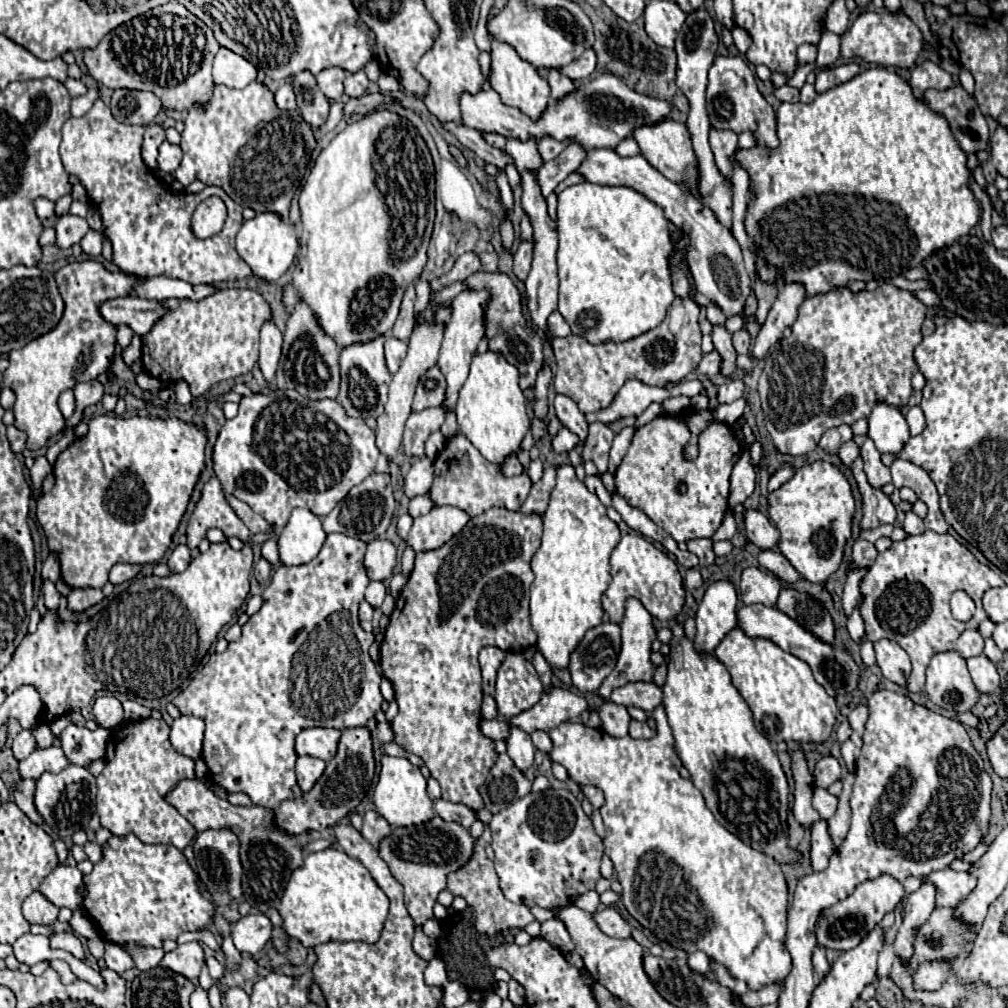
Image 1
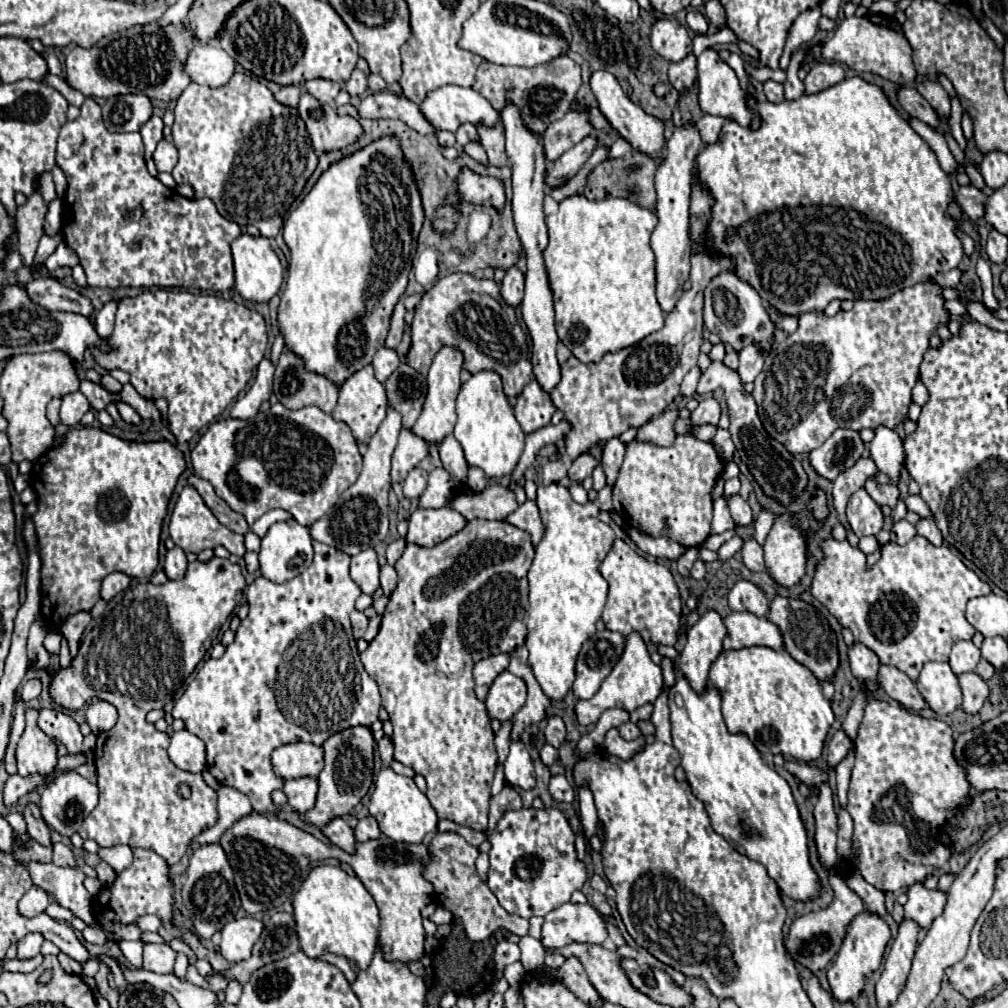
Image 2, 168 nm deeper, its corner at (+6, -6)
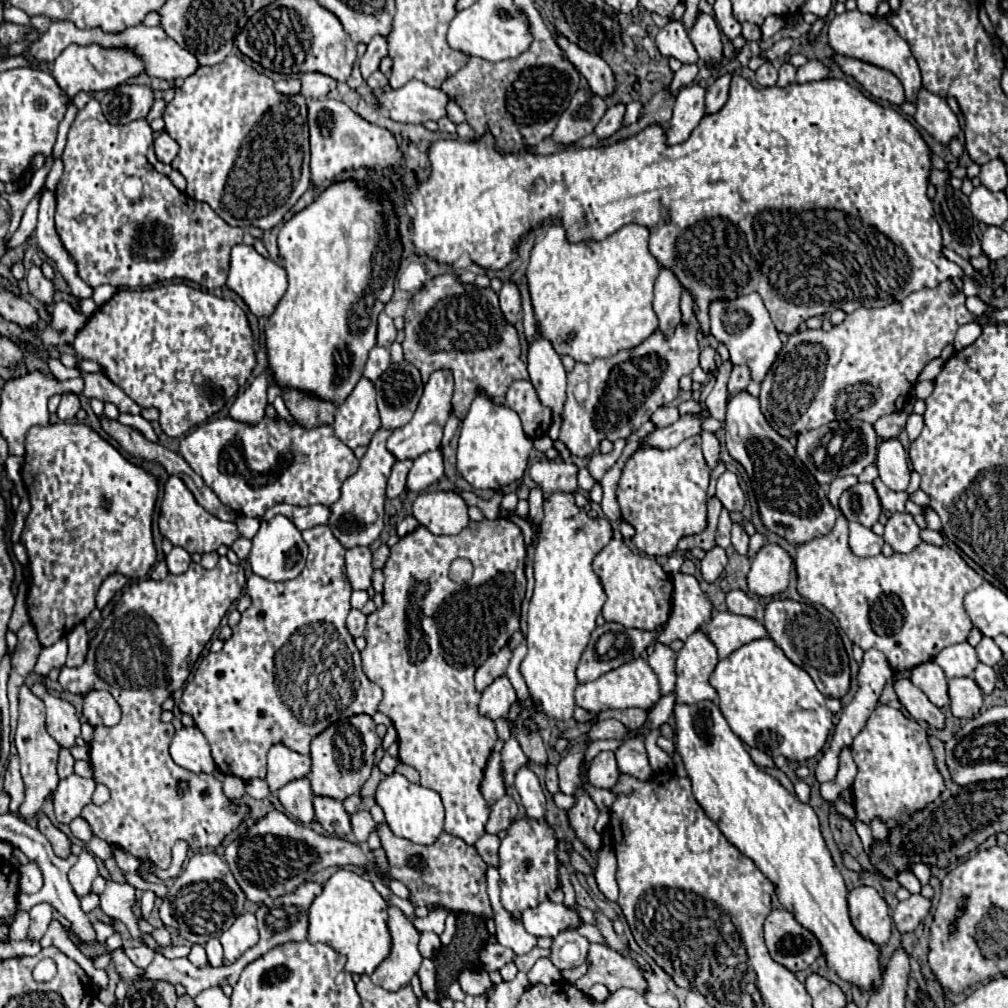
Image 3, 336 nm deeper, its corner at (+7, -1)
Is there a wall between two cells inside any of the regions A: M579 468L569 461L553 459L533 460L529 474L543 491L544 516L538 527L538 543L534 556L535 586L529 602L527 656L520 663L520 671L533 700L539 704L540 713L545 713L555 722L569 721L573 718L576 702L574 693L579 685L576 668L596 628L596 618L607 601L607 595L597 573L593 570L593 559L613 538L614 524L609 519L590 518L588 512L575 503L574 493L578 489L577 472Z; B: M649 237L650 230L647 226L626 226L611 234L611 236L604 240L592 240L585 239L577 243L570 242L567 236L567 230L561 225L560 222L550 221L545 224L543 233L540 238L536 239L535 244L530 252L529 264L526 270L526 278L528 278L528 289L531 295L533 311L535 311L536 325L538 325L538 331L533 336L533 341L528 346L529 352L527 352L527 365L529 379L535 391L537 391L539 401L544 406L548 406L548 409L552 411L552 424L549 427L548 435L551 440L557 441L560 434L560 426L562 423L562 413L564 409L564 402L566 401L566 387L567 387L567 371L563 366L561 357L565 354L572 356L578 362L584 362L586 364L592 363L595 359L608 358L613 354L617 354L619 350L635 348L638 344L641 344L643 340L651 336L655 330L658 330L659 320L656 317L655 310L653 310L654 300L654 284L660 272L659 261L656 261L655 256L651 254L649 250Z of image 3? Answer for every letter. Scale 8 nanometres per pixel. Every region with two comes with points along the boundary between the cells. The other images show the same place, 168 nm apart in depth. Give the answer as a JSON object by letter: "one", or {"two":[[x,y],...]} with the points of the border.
{"A":{"two":[[573,493],[554,491],[544,499]]},"B":{"two":[[537,331],[550,342],[552,347],[561,356]]}}

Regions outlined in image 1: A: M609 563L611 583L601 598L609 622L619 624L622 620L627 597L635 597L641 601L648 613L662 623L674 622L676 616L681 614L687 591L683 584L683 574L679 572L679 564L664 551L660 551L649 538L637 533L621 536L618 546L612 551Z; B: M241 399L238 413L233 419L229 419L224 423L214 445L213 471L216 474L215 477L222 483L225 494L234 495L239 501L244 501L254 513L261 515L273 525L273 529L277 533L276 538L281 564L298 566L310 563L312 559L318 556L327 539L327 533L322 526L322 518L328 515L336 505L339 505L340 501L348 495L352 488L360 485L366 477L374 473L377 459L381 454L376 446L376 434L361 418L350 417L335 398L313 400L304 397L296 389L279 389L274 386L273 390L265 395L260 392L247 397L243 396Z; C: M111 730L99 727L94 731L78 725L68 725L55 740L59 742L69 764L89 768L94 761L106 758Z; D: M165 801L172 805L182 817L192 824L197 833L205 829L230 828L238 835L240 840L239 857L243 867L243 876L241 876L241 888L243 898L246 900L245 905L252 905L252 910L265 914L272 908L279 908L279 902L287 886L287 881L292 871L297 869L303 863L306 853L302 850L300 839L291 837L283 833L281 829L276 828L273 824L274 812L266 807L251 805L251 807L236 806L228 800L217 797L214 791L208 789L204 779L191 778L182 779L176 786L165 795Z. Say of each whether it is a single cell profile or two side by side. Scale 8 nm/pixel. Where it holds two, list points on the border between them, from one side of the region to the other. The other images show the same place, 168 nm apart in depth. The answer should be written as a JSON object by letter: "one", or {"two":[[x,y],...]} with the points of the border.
{"A":"one","B":{"two":[[321,518],[308,508],[297,507],[289,514],[285,525],[277,533]]},"C":"one","D":"one"}

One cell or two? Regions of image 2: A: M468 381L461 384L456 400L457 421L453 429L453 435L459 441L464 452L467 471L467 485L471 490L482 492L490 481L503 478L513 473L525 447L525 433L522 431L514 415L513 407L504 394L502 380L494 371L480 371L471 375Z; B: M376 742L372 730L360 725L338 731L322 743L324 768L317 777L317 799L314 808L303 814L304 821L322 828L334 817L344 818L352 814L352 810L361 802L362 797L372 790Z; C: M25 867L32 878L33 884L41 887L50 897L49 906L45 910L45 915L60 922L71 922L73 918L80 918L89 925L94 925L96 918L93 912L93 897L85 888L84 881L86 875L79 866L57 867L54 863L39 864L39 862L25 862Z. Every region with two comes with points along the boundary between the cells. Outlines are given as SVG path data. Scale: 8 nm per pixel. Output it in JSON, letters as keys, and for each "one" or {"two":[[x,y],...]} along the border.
{"A":{"two":[[469,468],[476,466],[489,481]]},"B":"one","C":{"two":[[51,901],[54,900],[63,907],[68,908],[76,916]]}}

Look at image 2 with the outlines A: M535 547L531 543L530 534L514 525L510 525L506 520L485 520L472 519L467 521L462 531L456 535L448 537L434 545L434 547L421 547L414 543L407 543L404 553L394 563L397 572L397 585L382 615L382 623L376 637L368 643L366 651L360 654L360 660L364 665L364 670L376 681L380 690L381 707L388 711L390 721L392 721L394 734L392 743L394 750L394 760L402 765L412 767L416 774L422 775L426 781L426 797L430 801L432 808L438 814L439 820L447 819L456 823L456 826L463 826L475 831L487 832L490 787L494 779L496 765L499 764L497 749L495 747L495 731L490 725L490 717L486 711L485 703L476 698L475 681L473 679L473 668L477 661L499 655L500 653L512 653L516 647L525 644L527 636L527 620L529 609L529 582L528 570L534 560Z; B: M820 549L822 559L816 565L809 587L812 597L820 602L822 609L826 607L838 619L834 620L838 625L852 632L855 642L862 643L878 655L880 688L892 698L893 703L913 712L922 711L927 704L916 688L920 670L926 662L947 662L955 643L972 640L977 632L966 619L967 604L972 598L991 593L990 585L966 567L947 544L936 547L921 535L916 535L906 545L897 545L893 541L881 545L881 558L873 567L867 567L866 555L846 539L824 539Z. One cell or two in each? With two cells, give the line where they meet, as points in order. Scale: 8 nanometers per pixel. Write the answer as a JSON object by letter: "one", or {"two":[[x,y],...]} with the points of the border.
{"A":"one","B":{"two":[[880,664],[888,663],[895,666],[915,682]]}}

